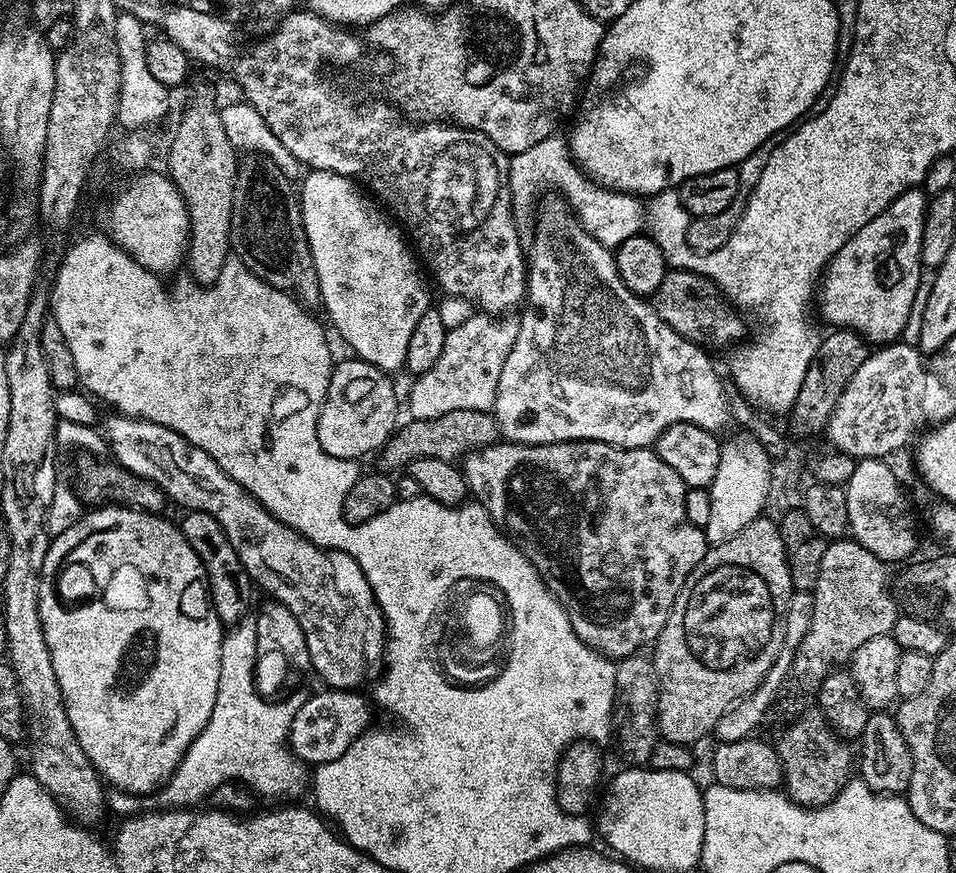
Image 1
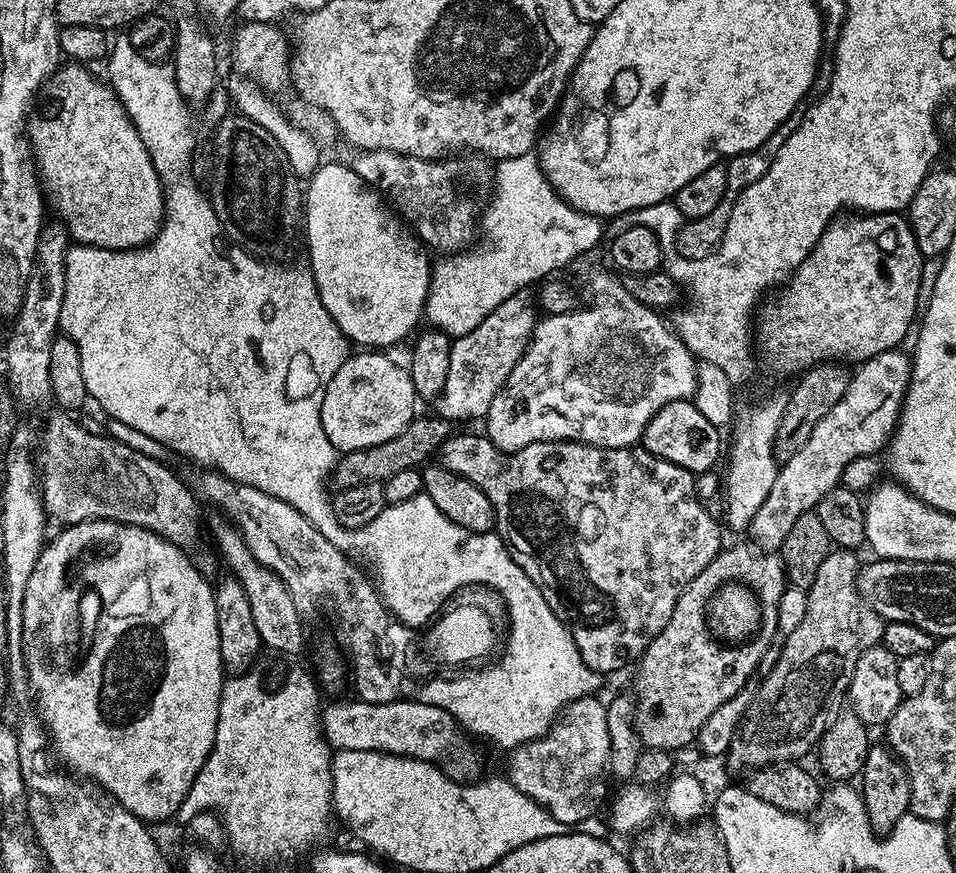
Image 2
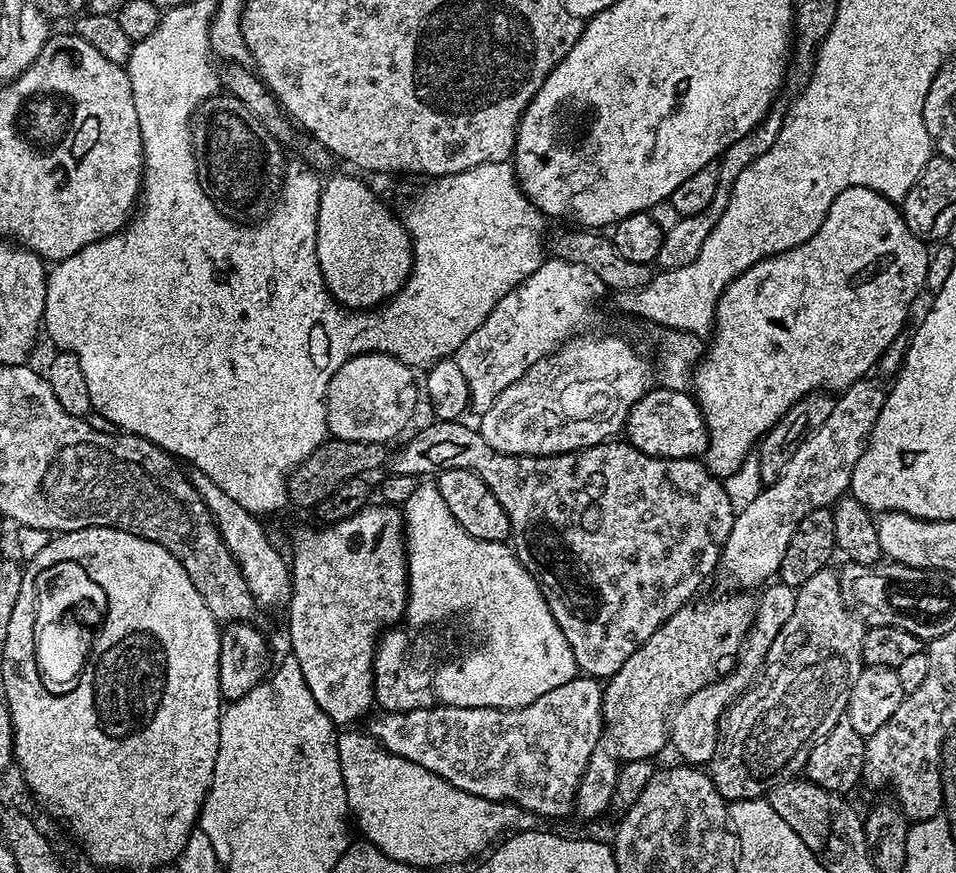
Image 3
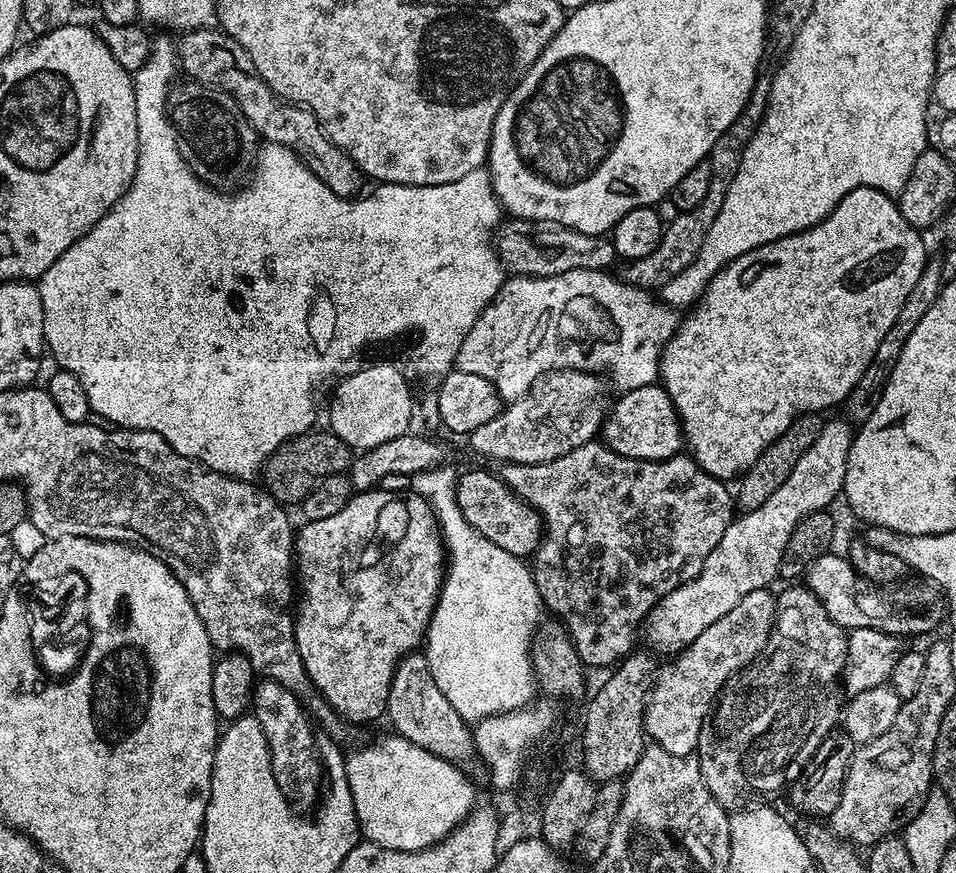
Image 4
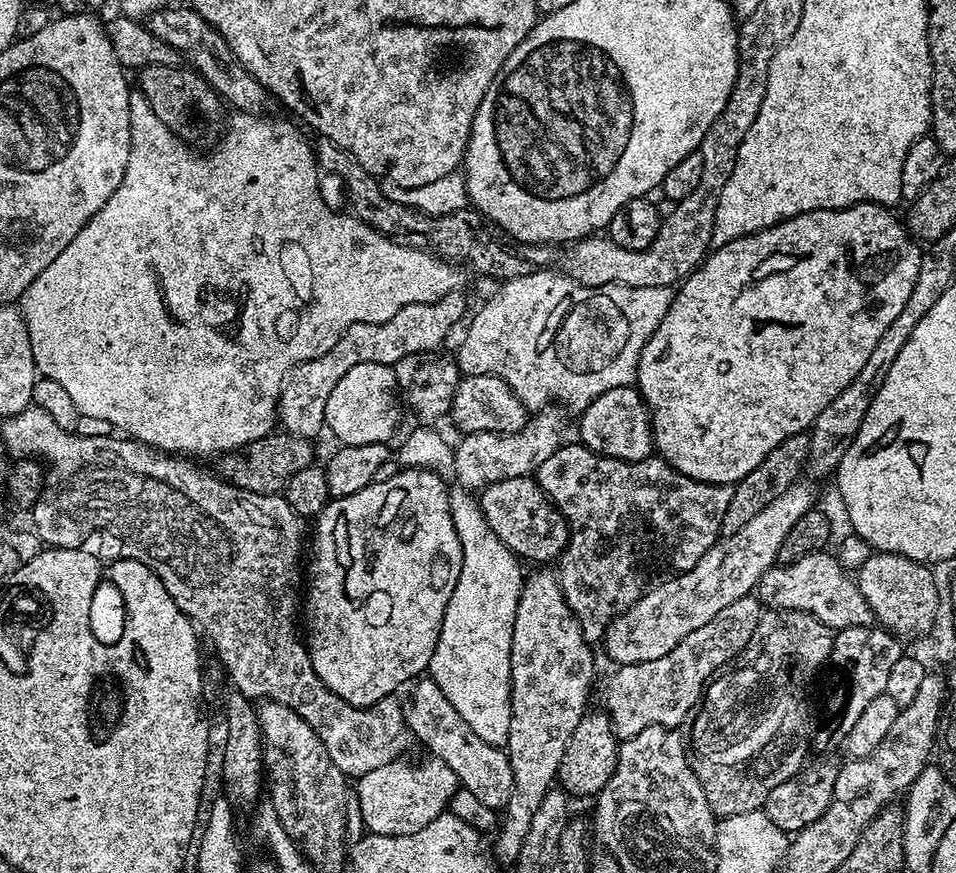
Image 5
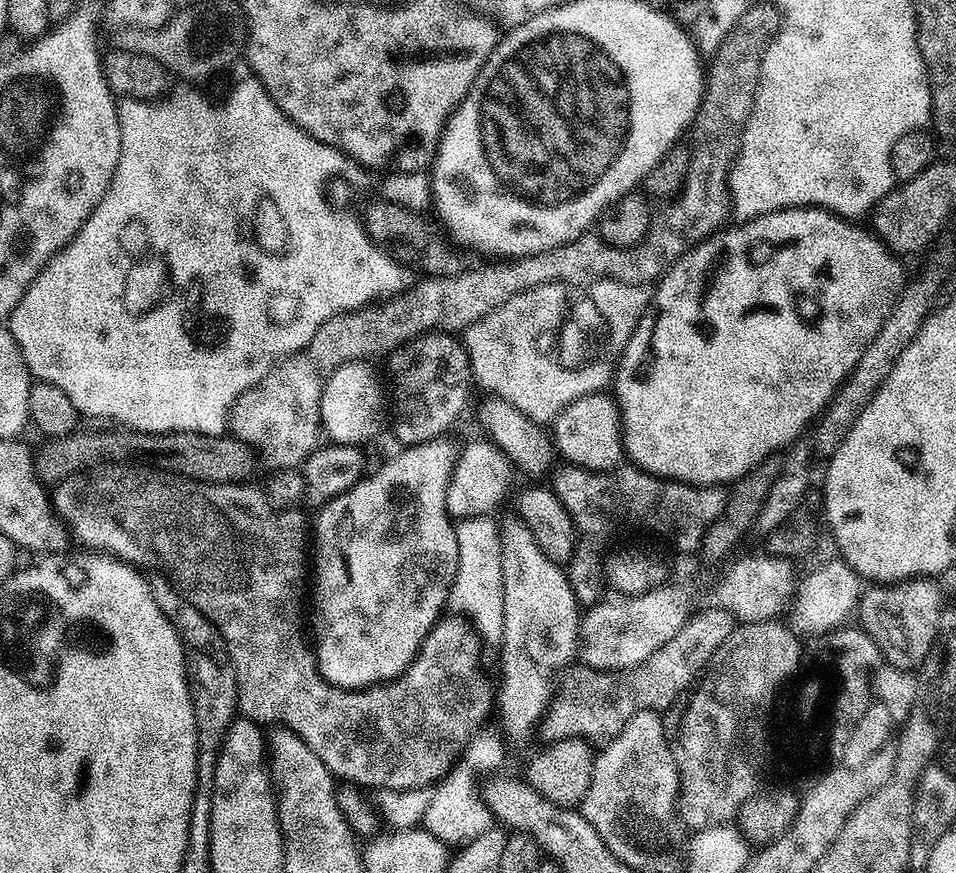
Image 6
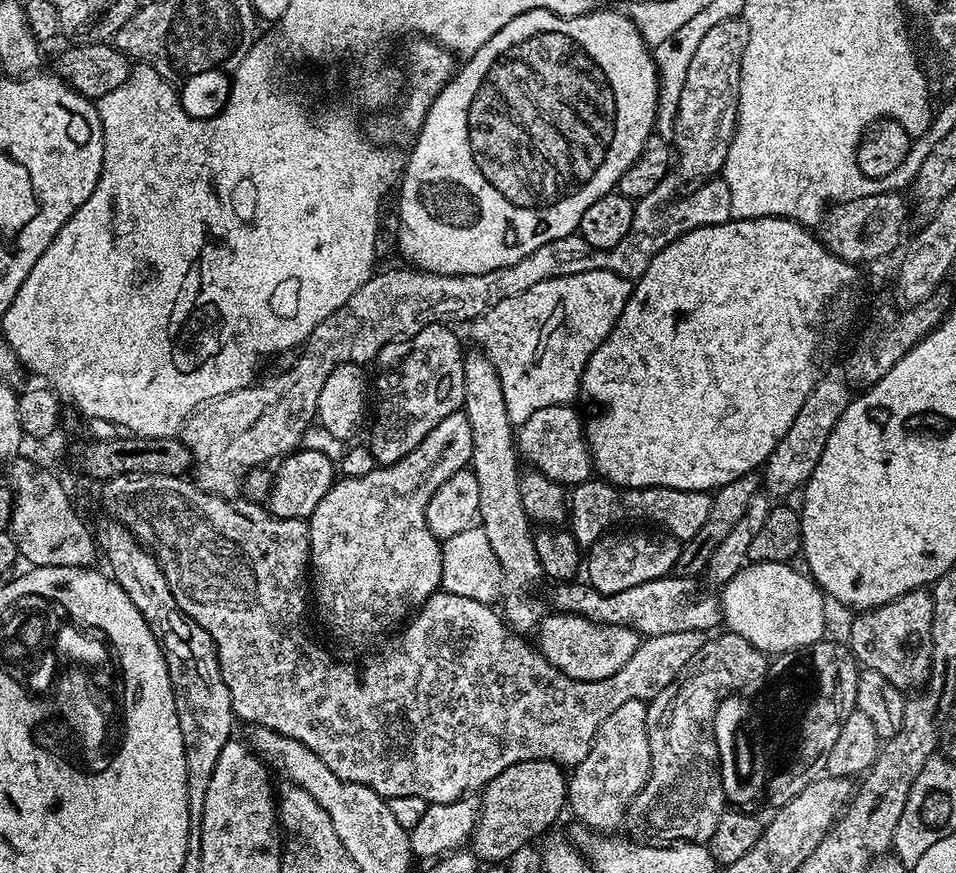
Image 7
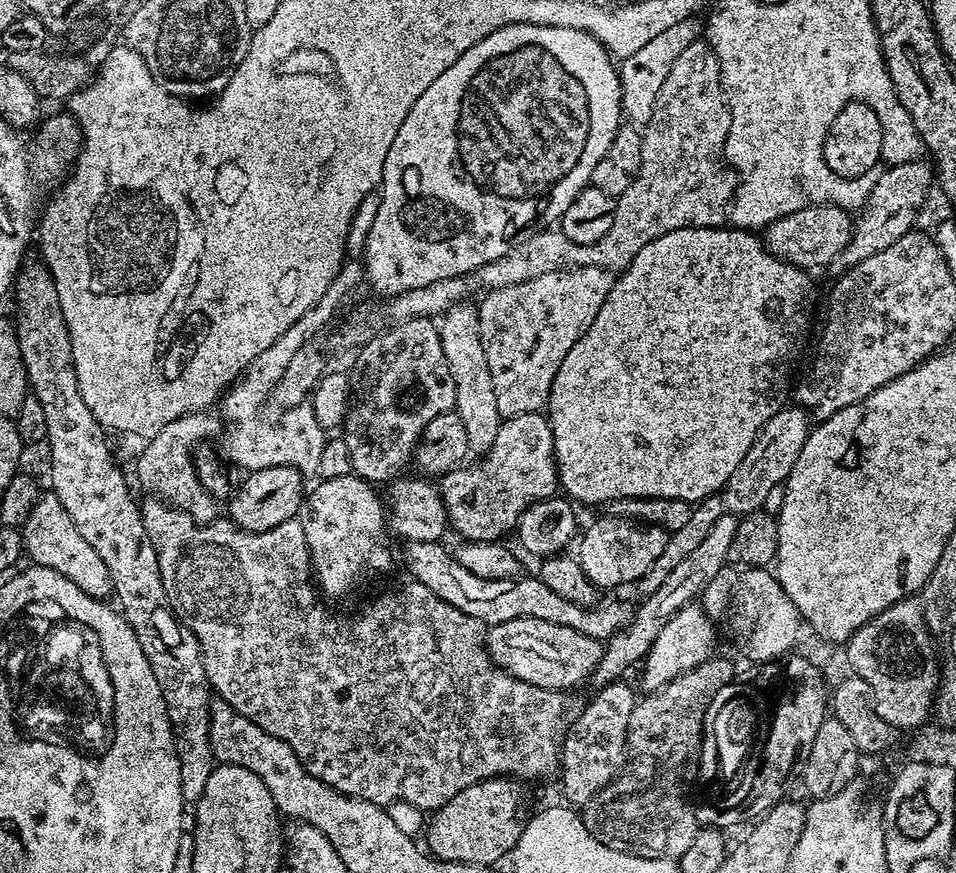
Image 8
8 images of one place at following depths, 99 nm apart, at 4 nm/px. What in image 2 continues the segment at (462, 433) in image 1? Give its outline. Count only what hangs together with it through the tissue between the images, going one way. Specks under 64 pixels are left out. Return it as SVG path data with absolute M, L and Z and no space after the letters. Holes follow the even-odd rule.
M435 414L422 416L412 419L404 427L402 434L394 434L394 438L390 438L390 442L382 442L378 446L343 453L337 459L336 469L331 474L331 487L339 490L358 486L362 482L383 484L384 481L394 478L394 474L398 474L401 470L420 468L425 462L431 461L439 453L442 442L446 442L449 436L453 435L454 428L449 421L441 420Z

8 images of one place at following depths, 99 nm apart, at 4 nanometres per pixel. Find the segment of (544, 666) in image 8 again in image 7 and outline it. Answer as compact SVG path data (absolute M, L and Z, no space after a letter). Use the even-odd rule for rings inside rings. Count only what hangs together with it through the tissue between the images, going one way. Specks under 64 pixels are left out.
M548 614L540 622L539 655L545 656L556 669L575 680L601 680L618 674L634 652L640 648L642 636L637 629L626 625L601 624L585 616L569 614Z

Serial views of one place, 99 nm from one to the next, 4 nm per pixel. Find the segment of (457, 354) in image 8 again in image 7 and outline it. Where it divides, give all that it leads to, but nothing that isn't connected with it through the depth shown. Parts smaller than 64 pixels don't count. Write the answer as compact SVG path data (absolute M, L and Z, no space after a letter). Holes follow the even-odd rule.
M465 351L464 406L470 418L470 434L474 434L471 469L478 478L480 490L479 527L483 528L498 562L502 566L502 615L509 628L517 634L535 633L546 615L544 604L532 596L532 587L542 580L536 549L533 521L528 519L520 493L521 469L516 469L518 452L514 447L514 425L506 414L506 398L502 398L502 382L495 366L483 351Z

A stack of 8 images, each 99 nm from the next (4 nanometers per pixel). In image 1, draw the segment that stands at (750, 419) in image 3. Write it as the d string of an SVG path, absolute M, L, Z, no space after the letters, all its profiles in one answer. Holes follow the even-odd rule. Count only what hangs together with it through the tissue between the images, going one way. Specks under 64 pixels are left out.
M919 187L905 190L866 226L862 226L846 242L822 273L818 284L820 316L833 329L848 328L864 337L872 346L883 346L899 341L914 303L915 290L918 288L922 269L920 251L922 250L922 226L928 209L929 197L923 196Z

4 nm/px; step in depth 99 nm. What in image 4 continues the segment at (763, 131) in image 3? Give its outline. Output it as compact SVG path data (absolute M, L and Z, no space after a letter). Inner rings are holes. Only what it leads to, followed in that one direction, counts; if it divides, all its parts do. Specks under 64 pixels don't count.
M757 79L754 90L748 99L748 105L742 110L740 117L733 122L726 134L722 134L722 138L718 138L718 142L714 142L710 157L712 181L706 198L702 198L702 202L698 202L698 206L694 206L694 210L676 212L673 215L673 220L669 219L667 221L662 234L662 242L658 242L658 247L650 254L646 254L646 258L629 260L623 265L624 273L622 273L622 279L624 283L632 284L635 288L659 290L666 286L666 282L670 282L670 278L676 277L677 274L682 274L682 270L686 270L686 266L690 266L690 262L694 262L698 250L702 250L702 242L710 230L710 222L714 222L714 218L718 218L718 210L722 210L722 202L726 198L726 190L730 186L734 174L740 168L740 159L744 153L744 146L748 143L752 133L756 131L756 125L764 117L768 106L769 87L770 84L767 79Z

